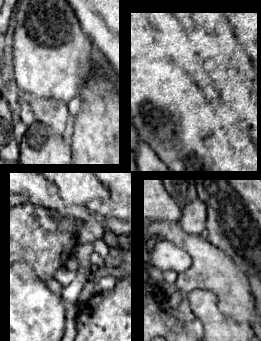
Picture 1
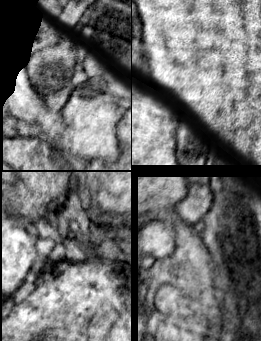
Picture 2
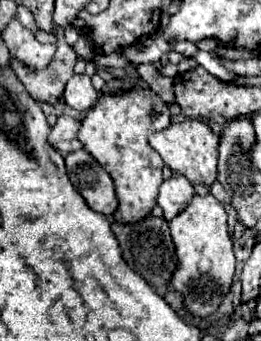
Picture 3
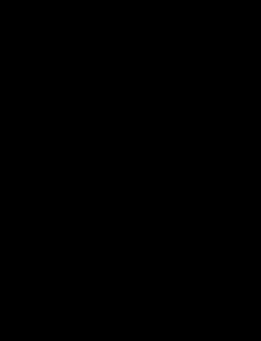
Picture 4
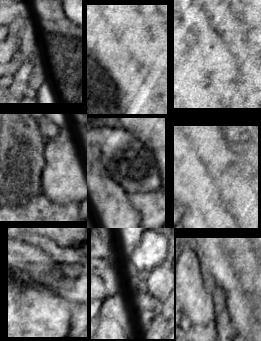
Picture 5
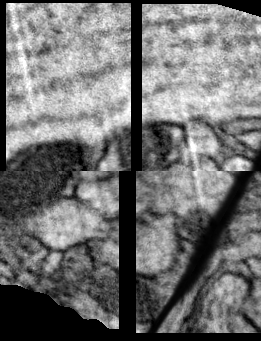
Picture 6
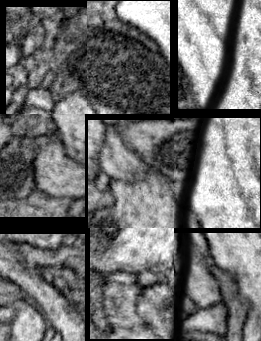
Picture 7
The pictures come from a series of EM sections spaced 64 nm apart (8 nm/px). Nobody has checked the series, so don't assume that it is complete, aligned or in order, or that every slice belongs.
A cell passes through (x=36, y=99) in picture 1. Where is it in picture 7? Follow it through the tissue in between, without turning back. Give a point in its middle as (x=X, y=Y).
(x=119, y=163)

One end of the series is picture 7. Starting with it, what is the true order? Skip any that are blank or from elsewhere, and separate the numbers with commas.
7, 6, 5, 3, 2, 1

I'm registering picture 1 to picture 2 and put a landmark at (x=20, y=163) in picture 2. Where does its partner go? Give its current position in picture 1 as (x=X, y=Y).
(x=21, y=232)

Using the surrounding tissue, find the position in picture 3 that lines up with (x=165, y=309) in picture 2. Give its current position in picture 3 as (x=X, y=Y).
(x=42, y=37)

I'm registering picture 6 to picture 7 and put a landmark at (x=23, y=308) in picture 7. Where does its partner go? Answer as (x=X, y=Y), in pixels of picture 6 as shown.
(x=213, y=291)

